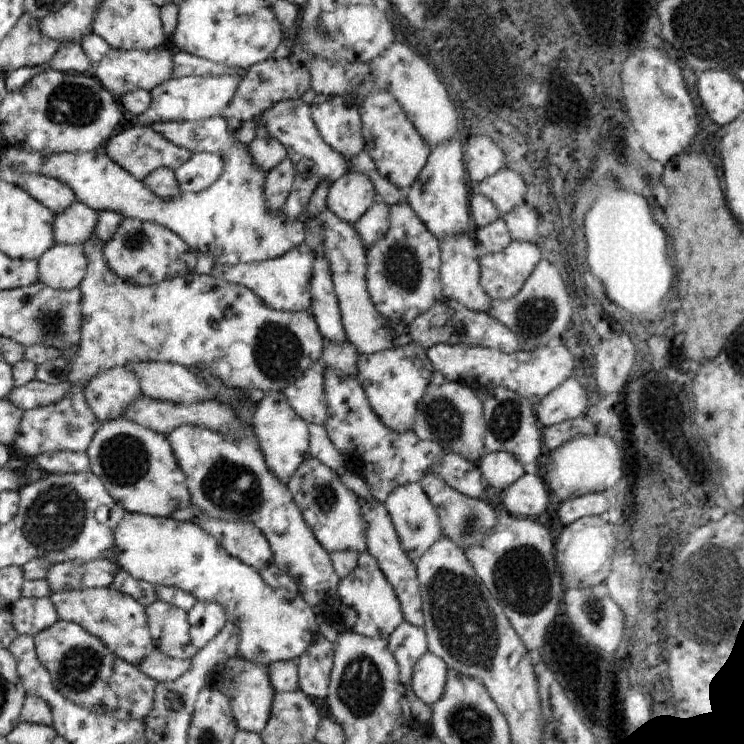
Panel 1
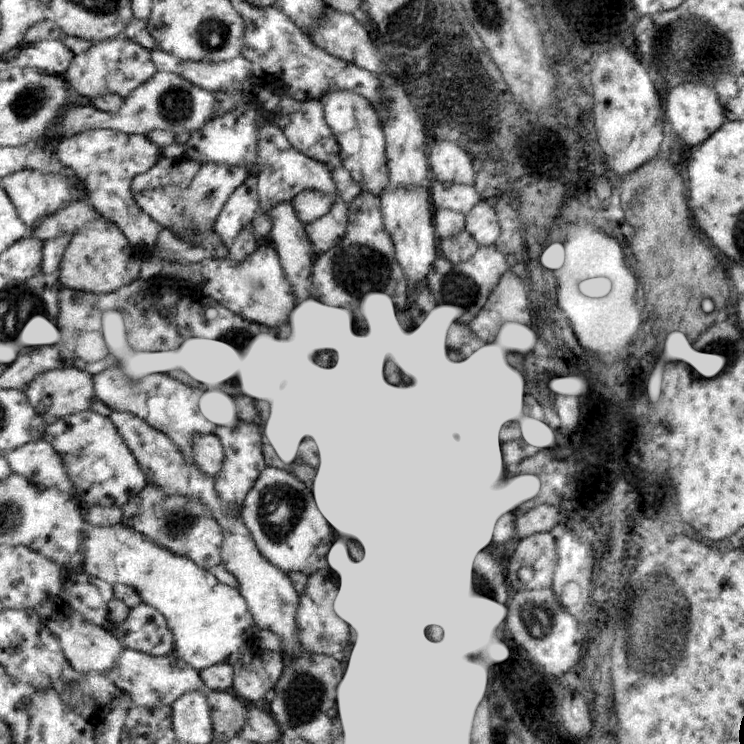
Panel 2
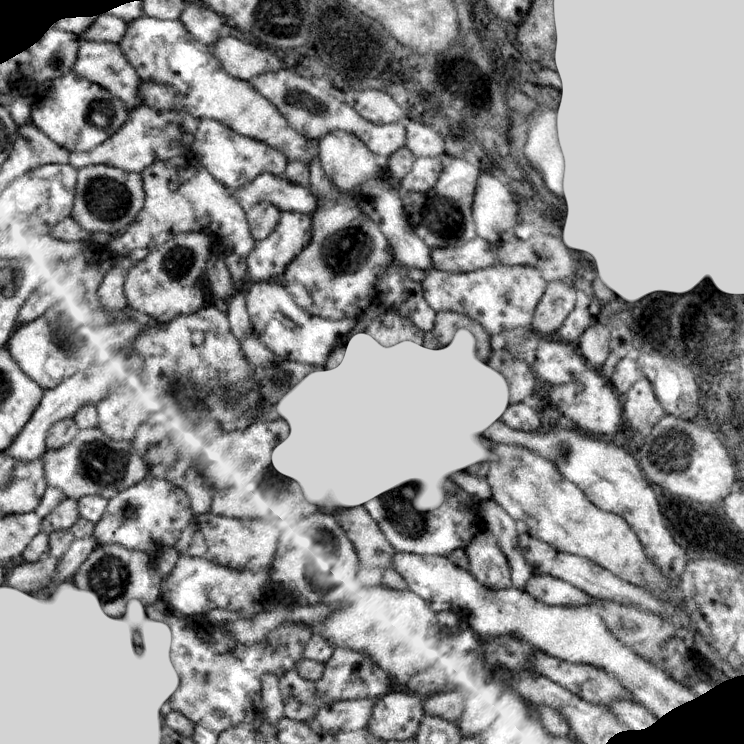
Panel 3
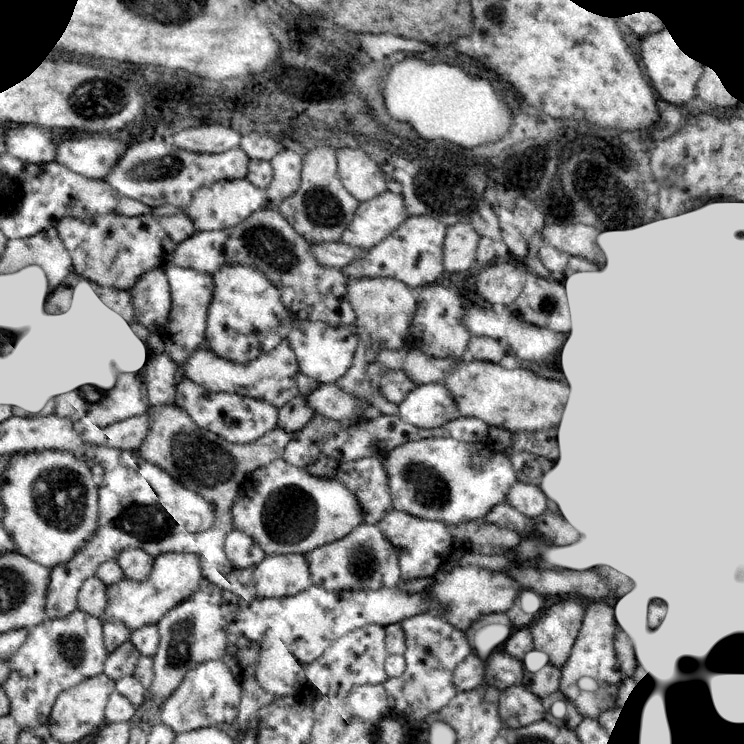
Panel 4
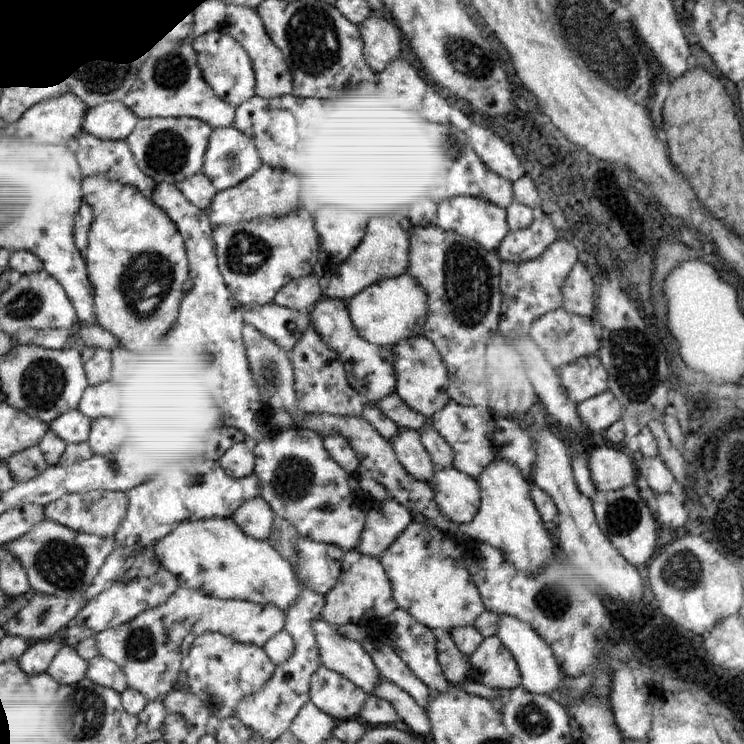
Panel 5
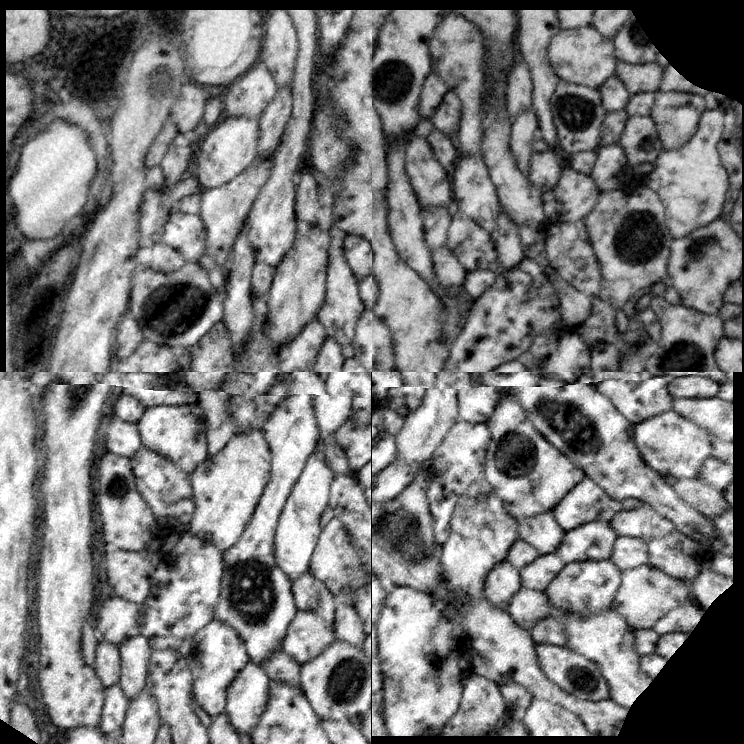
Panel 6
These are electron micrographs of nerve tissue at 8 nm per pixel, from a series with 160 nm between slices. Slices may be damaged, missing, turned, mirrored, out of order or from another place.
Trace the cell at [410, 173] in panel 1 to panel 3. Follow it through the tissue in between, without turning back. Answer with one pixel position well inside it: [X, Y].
[164, 52]

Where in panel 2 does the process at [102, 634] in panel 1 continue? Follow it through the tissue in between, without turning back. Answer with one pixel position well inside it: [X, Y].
[89, 648]

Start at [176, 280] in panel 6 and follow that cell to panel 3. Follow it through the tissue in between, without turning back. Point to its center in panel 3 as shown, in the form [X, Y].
[479, 254]

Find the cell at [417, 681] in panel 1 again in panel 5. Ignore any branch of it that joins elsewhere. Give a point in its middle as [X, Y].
[491, 663]

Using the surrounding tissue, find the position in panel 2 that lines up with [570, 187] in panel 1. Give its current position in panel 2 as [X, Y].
[530, 206]

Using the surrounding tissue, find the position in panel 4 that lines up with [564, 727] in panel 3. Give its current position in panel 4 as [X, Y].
[659, 611]

